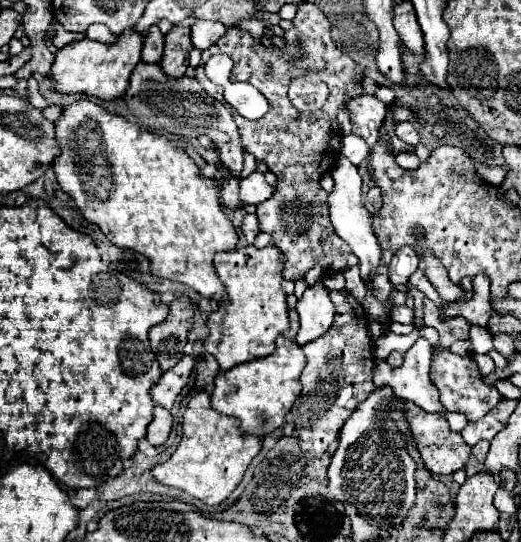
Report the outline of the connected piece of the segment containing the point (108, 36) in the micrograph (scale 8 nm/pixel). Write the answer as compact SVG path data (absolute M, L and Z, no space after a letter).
M90 25L86 29L86 37L94 39L94 41L102 41L102 43L110 43L116 41L116 35L112 35L104 25Z

